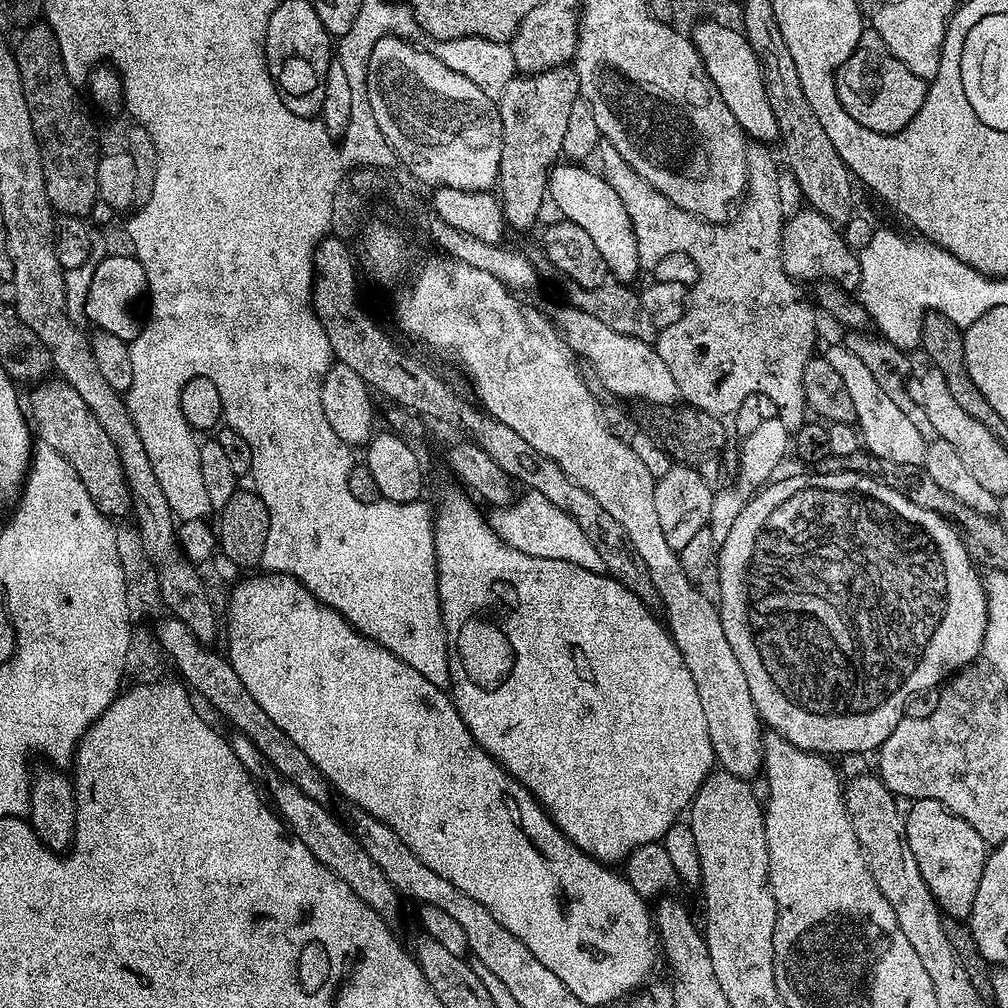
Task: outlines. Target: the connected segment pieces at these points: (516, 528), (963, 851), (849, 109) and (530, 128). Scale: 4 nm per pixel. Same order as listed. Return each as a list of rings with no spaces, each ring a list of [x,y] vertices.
[[[525,491],[507,508],[492,508],[490,514],[492,531],[503,544],[508,544],[514,550],[534,558],[558,558],[562,562],[574,562],[574,566],[582,566],[582,570],[604,572],[604,563],[596,559],[594,546],[590,546],[590,538],[578,530],[578,522],[562,514],[558,506],[546,502],[542,494]]]
[[[913,800],[911,801],[910,807],[912,807],[912,809],[910,809],[909,812],[907,809],[906,812],[904,832],[908,835],[908,845],[914,854],[914,862],[918,862],[918,870],[922,874],[922,878],[926,882],[926,886],[930,890],[930,894],[934,897],[936,904],[940,907],[941,913],[943,913],[945,917],[953,920],[958,920],[961,922],[967,921],[968,916],[972,912],[972,907],[974,906],[974,894],[978,894],[978,882],[982,879],[982,866],[986,862],[989,849],[986,847],[984,839],[978,834],[978,830],[974,830],[974,826],[970,826],[970,822],[966,822],[962,818],[958,818],[953,812],[946,810],[946,806],[942,806],[933,800]]]
[[[866,28],[861,31],[859,46],[836,71],[835,93],[847,116],[860,126],[892,135],[904,129],[921,109],[927,85],[889,52],[876,30]]]
[[[572,66],[545,72],[516,74],[498,97],[502,122],[502,158],[498,199],[509,229],[524,232],[536,224],[546,204],[548,174],[562,153],[570,106],[580,96],[580,83]]]

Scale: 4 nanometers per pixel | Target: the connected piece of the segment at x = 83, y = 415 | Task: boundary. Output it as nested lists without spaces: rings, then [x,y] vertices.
[[[59,378],[45,379],[37,383],[31,392],[30,424],[39,443],[50,446],[50,450],[58,450],[58,454],[62,454],[62,458],[70,462],[70,466],[74,466],[74,474],[82,478],[86,494],[90,494],[100,512],[109,518],[127,517],[130,501],[128,483],[124,481],[122,474],[122,462],[118,458],[114,442],[110,442],[106,430],[102,430],[102,422],[94,418],[90,406],[86,406],[77,392]]]

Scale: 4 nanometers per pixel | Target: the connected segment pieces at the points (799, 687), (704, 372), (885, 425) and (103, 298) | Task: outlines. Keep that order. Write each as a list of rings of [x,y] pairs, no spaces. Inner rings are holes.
[[[817,471],[816,476],[788,476],[785,480],[769,483],[767,486],[760,488],[758,492],[752,496],[748,504],[738,518],[734,521],[734,526],[730,529],[730,534],[726,537],[726,542],[722,543],[718,555],[714,560],[714,576],[720,579],[720,600],[718,599],[718,607],[720,610],[720,621],[722,622],[722,630],[726,632],[726,642],[730,642],[730,650],[734,650],[735,657],[738,658],[739,665],[742,666],[742,674],[746,674],[746,682],[750,682],[750,698],[754,698],[754,706],[756,713],[760,715],[761,721],[771,731],[776,732],[786,742],[801,748],[803,752],[814,752],[823,754],[828,758],[841,758],[848,752],[863,752],[865,754],[875,753],[884,745],[886,738],[890,738],[890,734],[894,730],[894,726],[898,726],[898,722],[904,719],[904,703],[907,696],[915,694],[918,690],[926,690],[927,688],[936,688],[943,685],[953,674],[960,671],[961,668],[968,667],[981,655],[984,647],[984,635],[986,634],[986,626],[988,625],[988,595],[984,592],[981,573],[978,571],[976,564],[967,553],[964,545],[964,537],[952,524],[949,519],[938,515],[934,510],[923,509],[910,502],[909,498],[904,498],[902,494],[892,490],[888,485],[874,479],[872,476],[866,476],[862,473],[843,472],[824,473]]]
[[[604,142],[599,145],[598,157],[600,156],[599,171],[602,173],[605,182],[610,186],[610,190],[614,190],[614,194],[618,194],[618,198],[622,198],[622,206],[626,206],[626,214],[630,214],[630,226],[634,226],[634,238],[638,248],[638,262],[641,269],[650,270],[658,262],[662,262],[662,258],[666,258],[666,254],[686,254],[690,258],[694,258],[694,266],[698,266],[698,278],[696,283],[691,285],[690,291],[687,293],[687,308],[681,316],[681,320],[676,325],[666,326],[659,329],[654,337],[654,347],[666,362],[667,369],[670,370],[674,382],[680,391],[680,400],[687,402],[698,412],[705,412],[711,416],[719,416],[721,418],[729,418],[744,403],[747,402],[748,396],[752,396],[757,392],[760,396],[765,396],[778,413],[786,430],[790,434],[795,434],[806,423],[806,405],[804,403],[804,391],[802,390],[802,370],[806,368],[806,362],[813,355],[812,344],[817,343],[816,331],[814,330],[814,318],[817,309],[814,307],[813,301],[804,297],[804,292],[799,283],[786,274],[786,270],[782,266],[782,258],[780,257],[780,236],[784,233],[784,222],[786,217],[782,214],[782,198],[778,198],[778,178],[781,169],[776,168],[776,160],[771,156],[769,147],[759,142],[752,142],[748,145],[748,187],[746,195],[743,197],[742,205],[744,209],[740,212],[740,217],[729,219],[727,222],[709,222],[701,220],[700,217],[690,214],[686,210],[682,210],[678,206],[674,206],[672,202],[667,200],[662,194],[658,194],[658,190],[654,190],[654,186],[650,186],[650,182],[646,182],[624,161],[622,154],[618,154],[618,150],[614,150],[614,146]]]
[[[843,343],[827,345],[823,351],[823,359],[828,360],[830,366],[834,366],[835,372],[842,378],[842,386],[846,386],[846,394],[850,394],[850,402],[854,402],[855,423],[858,425],[859,439],[863,447],[878,458],[923,465],[926,440],[902,414],[902,410],[898,410],[893,399],[881,391],[865,363],[845,348]]]
[[[109,254],[98,261],[90,290],[84,299],[84,314],[87,323],[94,325],[99,331],[109,332],[115,337],[130,342],[142,332],[142,305],[146,300],[148,283],[146,270],[138,263],[135,255],[115,256]]]

